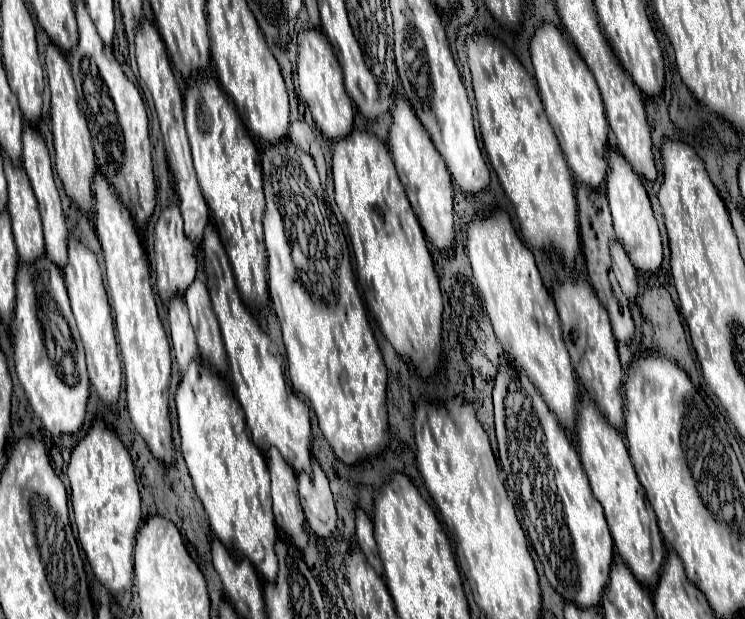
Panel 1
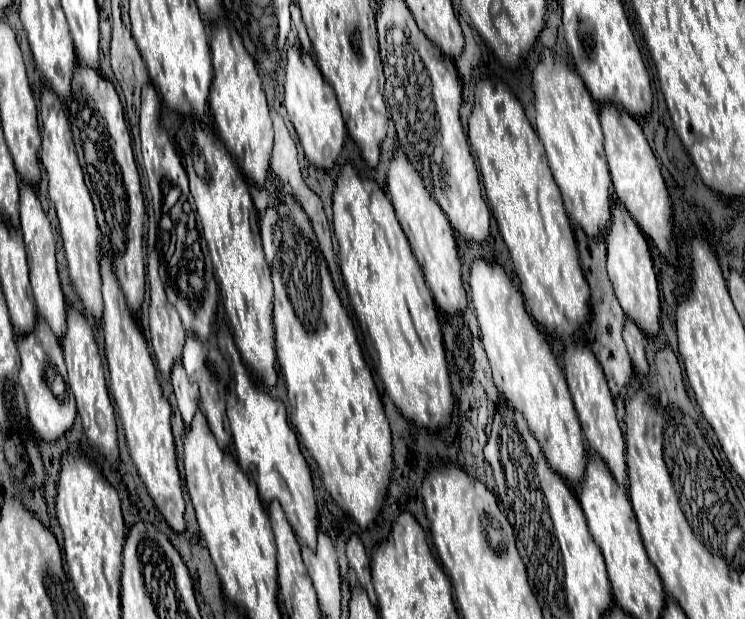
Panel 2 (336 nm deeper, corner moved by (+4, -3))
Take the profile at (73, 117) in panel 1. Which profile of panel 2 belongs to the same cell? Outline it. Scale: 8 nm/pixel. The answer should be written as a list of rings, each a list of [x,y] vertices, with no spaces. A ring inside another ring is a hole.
[[[45,87],[41,91],[41,121],[43,121],[43,145],[41,145],[41,161],[49,175],[49,197],[55,203],[61,239],[65,247],[67,267],[71,283],[83,303],[83,309],[89,311],[95,321],[101,321],[103,313],[103,299],[101,299],[101,275],[99,275],[99,227],[95,221],[95,207],[89,195],[89,189],[83,179],[83,171],[75,153],[71,127],[63,109],[61,99]]]

